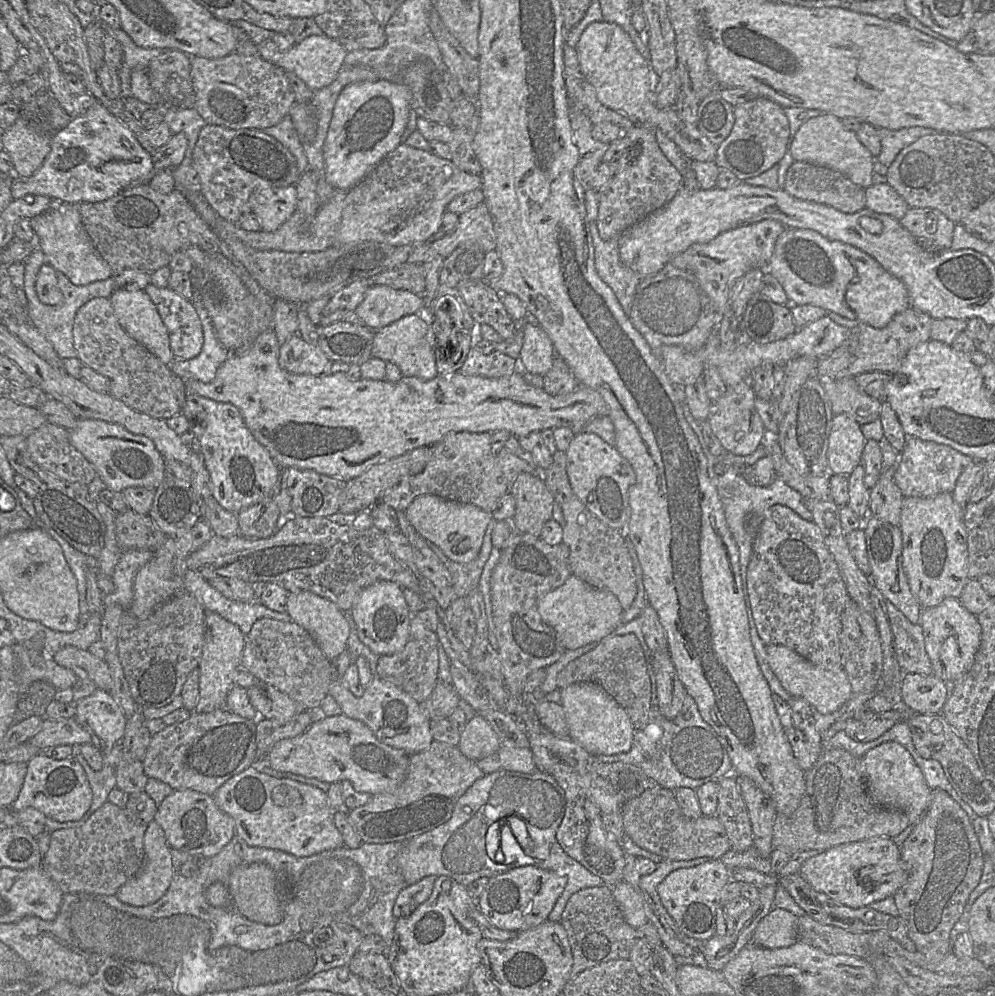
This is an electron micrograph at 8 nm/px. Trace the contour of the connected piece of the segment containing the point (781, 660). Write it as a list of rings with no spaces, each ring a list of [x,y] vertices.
[[[784,645],[766,646],[767,662],[783,688],[793,697],[804,699],[821,714],[831,714],[852,696],[852,689],[845,671],[829,671],[817,667]]]

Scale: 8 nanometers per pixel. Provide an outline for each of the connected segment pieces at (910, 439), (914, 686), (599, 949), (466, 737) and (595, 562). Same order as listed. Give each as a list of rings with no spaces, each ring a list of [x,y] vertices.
[[[906,436],[894,473],[894,480],[904,497],[932,497],[952,493],[962,472],[975,461],[952,447],[914,436]]]
[[[903,674],[901,704],[918,714],[940,714],[947,700],[945,682],[934,675]]]
[[[600,885],[584,888],[568,900],[560,923],[564,927],[572,952],[572,968],[569,980],[580,972],[610,960],[628,959],[636,937],[634,928],[628,925],[616,905],[612,887]]]
[[[476,714],[466,722],[457,747],[467,759],[476,762],[497,753],[500,745],[490,724]]]
[[[556,450],[551,465],[541,472],[544,483],[564,517],[562,543],[569,548],[568,565],[572,575],[590,586],[608,591],[616,596],[623,610],[628,609],[636,596],[636,581],[632,561],[625,541],[619,531],[614,530],[593,515],[577,498],[566,473],[566,455]]]

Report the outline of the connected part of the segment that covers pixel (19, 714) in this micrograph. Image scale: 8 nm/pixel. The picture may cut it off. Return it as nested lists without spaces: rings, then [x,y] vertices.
[[[33,681],[26,692],[19,694],[12,725],[30,716],[46,717],[46,708],[54,699],[55,692],[56,688],[50,681]]]

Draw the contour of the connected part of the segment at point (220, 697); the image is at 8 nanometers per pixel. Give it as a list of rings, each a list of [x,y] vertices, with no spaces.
[[[205,610],[204,643],[198,664],[199,696],[193,712],[205,713],[225,709],[227,694],[235,685],[234,671],[240,667],[243,647],[244,634],[237,625],[225,620],[215,612]]]

